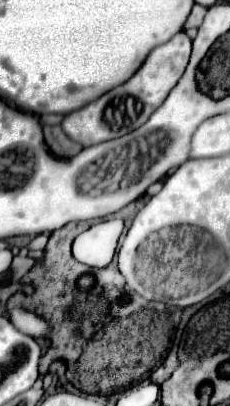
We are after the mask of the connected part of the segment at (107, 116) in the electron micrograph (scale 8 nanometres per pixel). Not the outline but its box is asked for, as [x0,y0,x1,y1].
[61,31,191,147]

